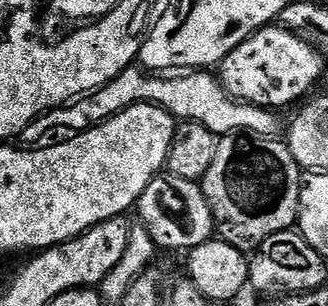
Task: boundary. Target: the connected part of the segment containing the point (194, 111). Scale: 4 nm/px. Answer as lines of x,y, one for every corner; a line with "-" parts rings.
138,66
125,68
112,82
98,88
61,108
54,108
45,116
25,128
16,138
17,147
35,152
68,142
120,114
137,104
155,104
163,108
175,121
208,126
219,138
231,134
277,137
278,120
269,108
257,108
255,104
244,104
229,96
222,81
213,71
190,70
185,74
151,74

